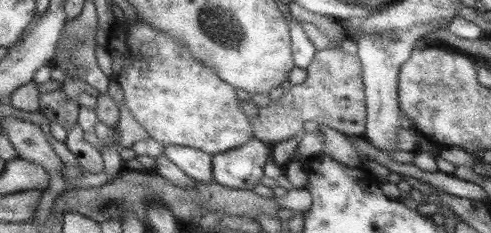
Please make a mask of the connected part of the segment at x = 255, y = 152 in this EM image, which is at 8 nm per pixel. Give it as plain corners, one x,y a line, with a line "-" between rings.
254,138
247,144
212,156
214,181
233,189
253,190
262,183
264,165
272,159
272,145

